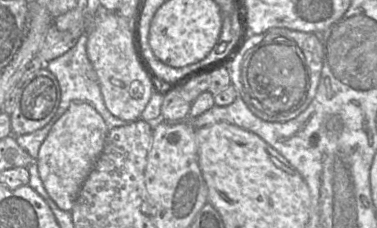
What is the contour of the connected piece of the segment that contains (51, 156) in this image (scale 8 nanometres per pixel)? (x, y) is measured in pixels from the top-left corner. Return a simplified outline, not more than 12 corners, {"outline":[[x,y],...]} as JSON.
{"outline":[[72,102],[35,163],[45,189],[71,212],[108,131]]}

